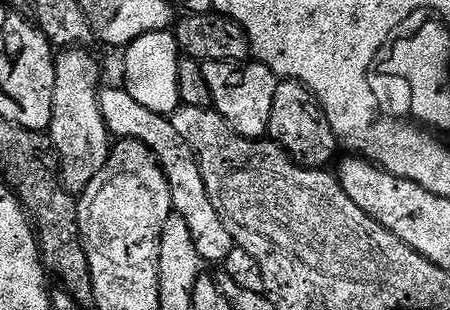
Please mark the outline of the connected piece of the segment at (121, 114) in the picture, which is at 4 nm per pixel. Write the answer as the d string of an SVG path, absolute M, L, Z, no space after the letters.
M103 87L98 94L100 110L106 123L106 129L110 131L111 137L121 138L123 140L138 140L146 145L162 165L163 172L166 173L166 179L170 182L170 203L173 211L184 222L188 222L188 231L192 233L192 242L196 242L198 256L207 265L221 265L232 254L236 247L234 236L228 234L228 226L216 214L216 206L208 198L206 183L202 177L202 171L198 165L198 159L194 157L194 152L176 134L176 126L172 126L169 118L160 114L152 114L152 110L144 110L132 94L126 92L125 87L118 88Z

